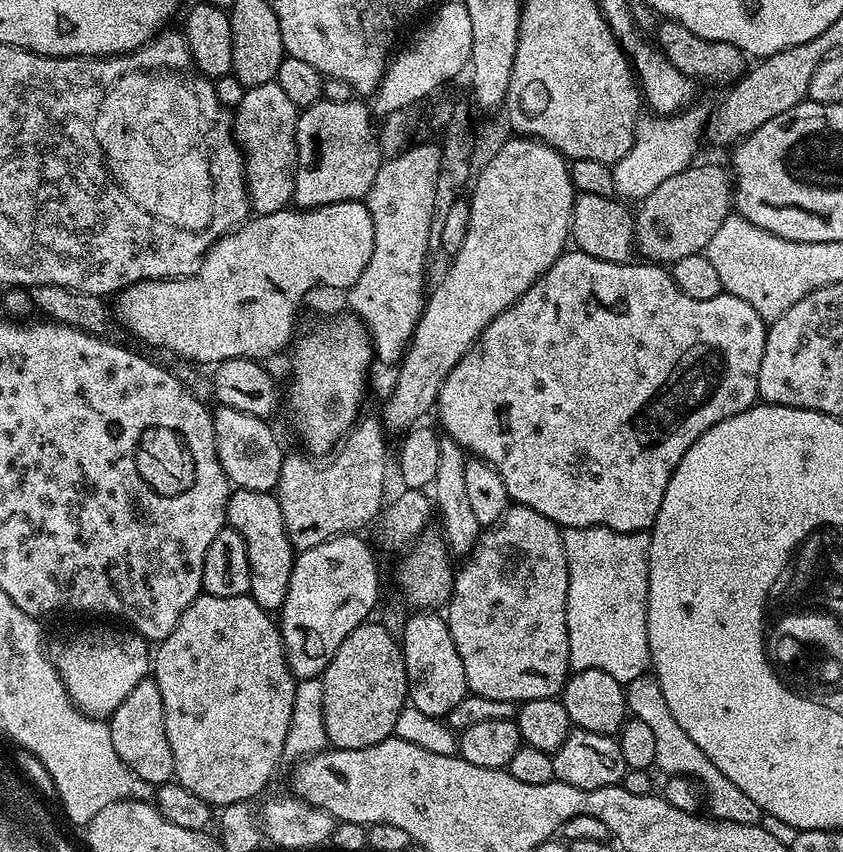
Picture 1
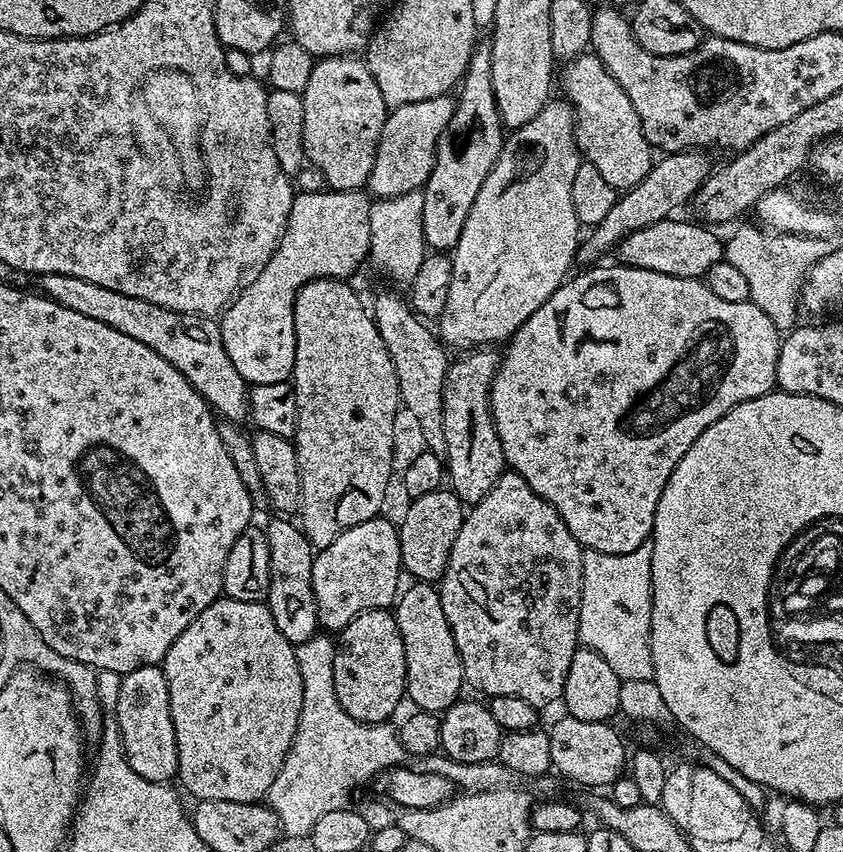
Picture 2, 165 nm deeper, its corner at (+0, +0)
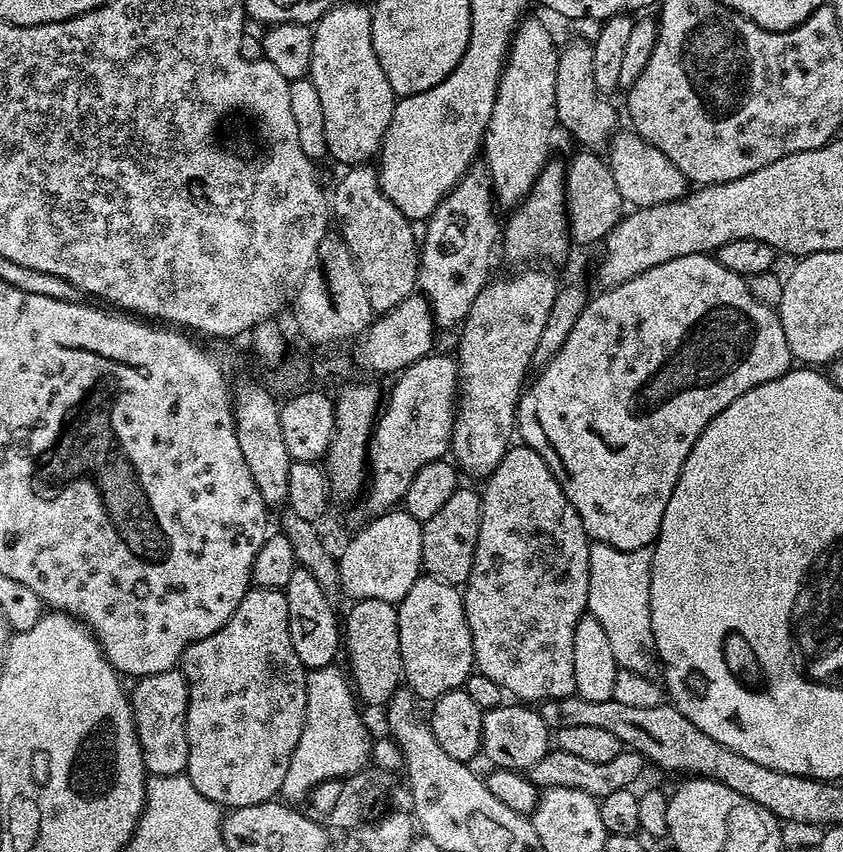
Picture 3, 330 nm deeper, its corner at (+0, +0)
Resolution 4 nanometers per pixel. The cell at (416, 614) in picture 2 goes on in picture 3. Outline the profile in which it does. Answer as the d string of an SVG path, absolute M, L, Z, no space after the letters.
M421 574L414 586L410 586L406 598L400 600L396 613L404 667L403 683L412 695L421 701L435 702L442 694L463 689L474 671L474 661L472 635L466 622L461 589L455 584Z

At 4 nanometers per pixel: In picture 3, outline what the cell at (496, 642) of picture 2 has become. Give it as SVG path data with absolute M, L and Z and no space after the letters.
M523 446L509 447L508 452L498 462L498 466L487 477L485 488L482 488L480 497L480 529L478 542L474 546L474 562L472 573L467 584L463 585L464 609L466 622L470 626L472 635L472 659L475 671L481 672L486 678L498 682L509 697L520 702L543 702L545 700L561 700L573 695L574 686L574 626L578 626L580 617L585 615L588 606L588 591L590 590L590 537L584 528L578 510L566 498L562 486L554 478L550 466L542 462L542 454Z

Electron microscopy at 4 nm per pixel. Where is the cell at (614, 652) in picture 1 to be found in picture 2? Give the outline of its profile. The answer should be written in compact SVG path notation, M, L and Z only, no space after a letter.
M642 542L638 550L630 554L602 554L585 551L582 558L582 590L580 591L580 613L578 614L579 643L585 648L602 654L610 670L620 680L642 678L651 680L654 674L652 657L652 542Z

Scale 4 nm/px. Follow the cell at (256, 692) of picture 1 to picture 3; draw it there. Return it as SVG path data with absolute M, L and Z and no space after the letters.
M257 586L249 587L248 593L242 598L242 602L238 606L238 610L234 610L234 614L223 624L218 630L214 630L214 634L210 634L210 638L202 638L198 642L194 642L185 650L184 655L180 658L179 667L182 669L184 677L188 680L188 709L186 710L186 746L188 747L188 767L186 774L190 778L190 782L194 782L194 790L198 790L198 794L202 794L206 798L210 798L210 802L220 805L221 809L231 810L241 808L242 806L254 806L261 804L267 800L277 799L281 795L284 783L286 782L286 770L290 770L290 758L294 754L294 746L298 746L298 738L302 738L302 726L306 722L306 682L308 681L308 672L304 663L298 658L298 654L294 654L294 646L290 642L290 630L288 629L288 607L286 606L286 598L283 591L279 588L261 588Z

